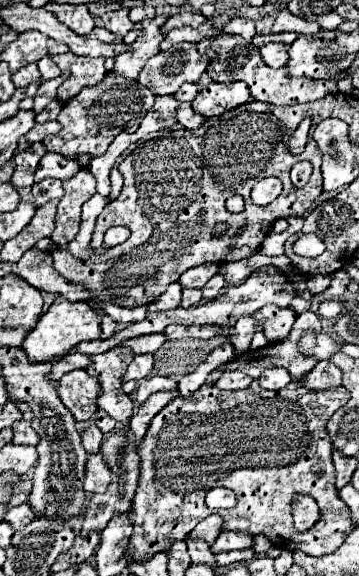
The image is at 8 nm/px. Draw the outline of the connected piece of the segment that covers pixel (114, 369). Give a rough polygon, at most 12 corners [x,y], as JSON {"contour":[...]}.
{"contour":[[115,347],[91,355],[85,369],[99,379],[97,405],[115,421],[133,413],[121,377],[133,351]]}

